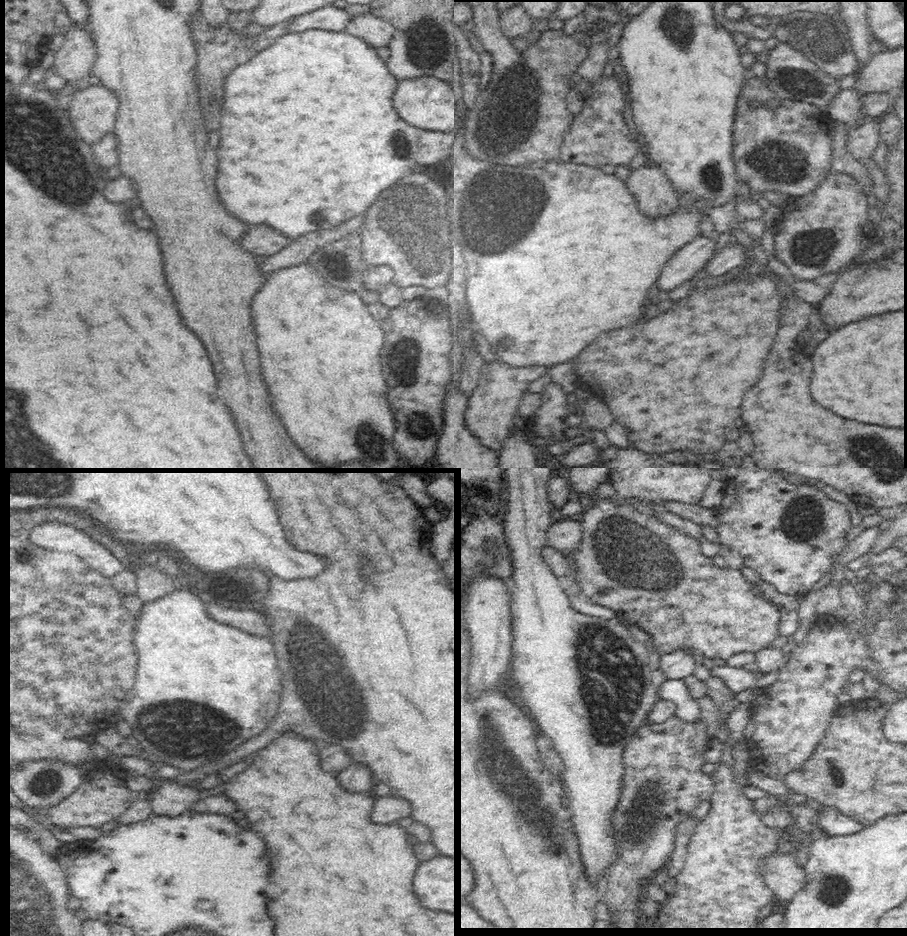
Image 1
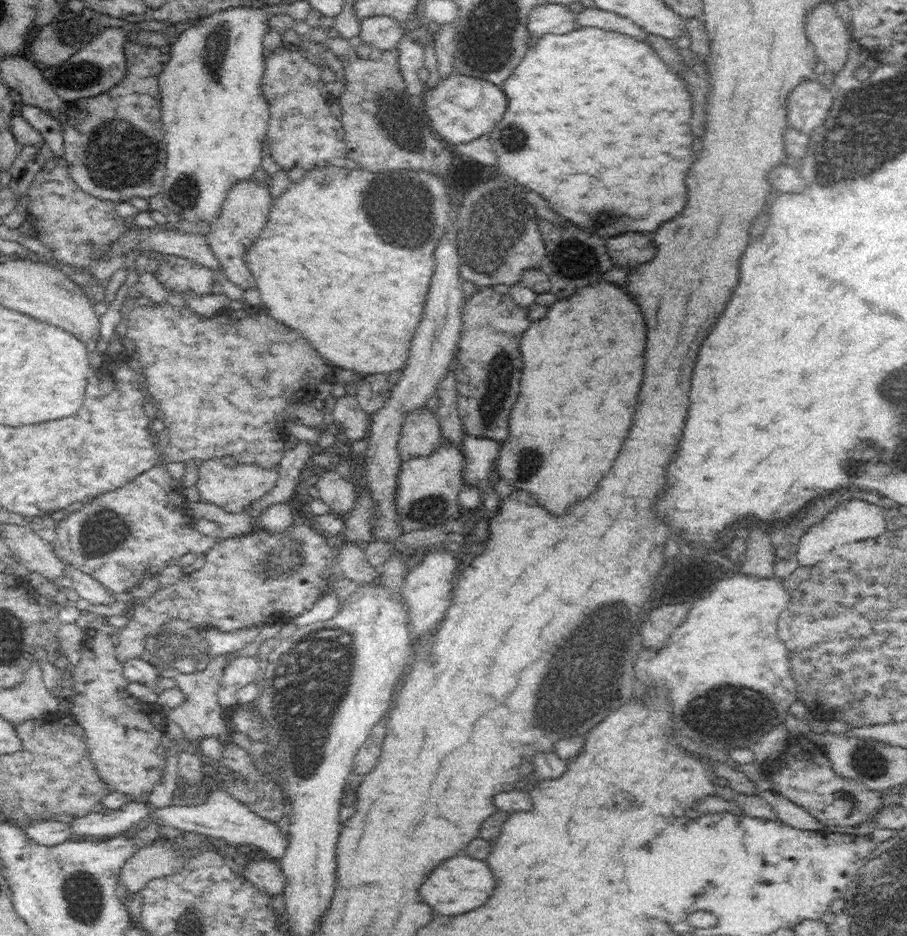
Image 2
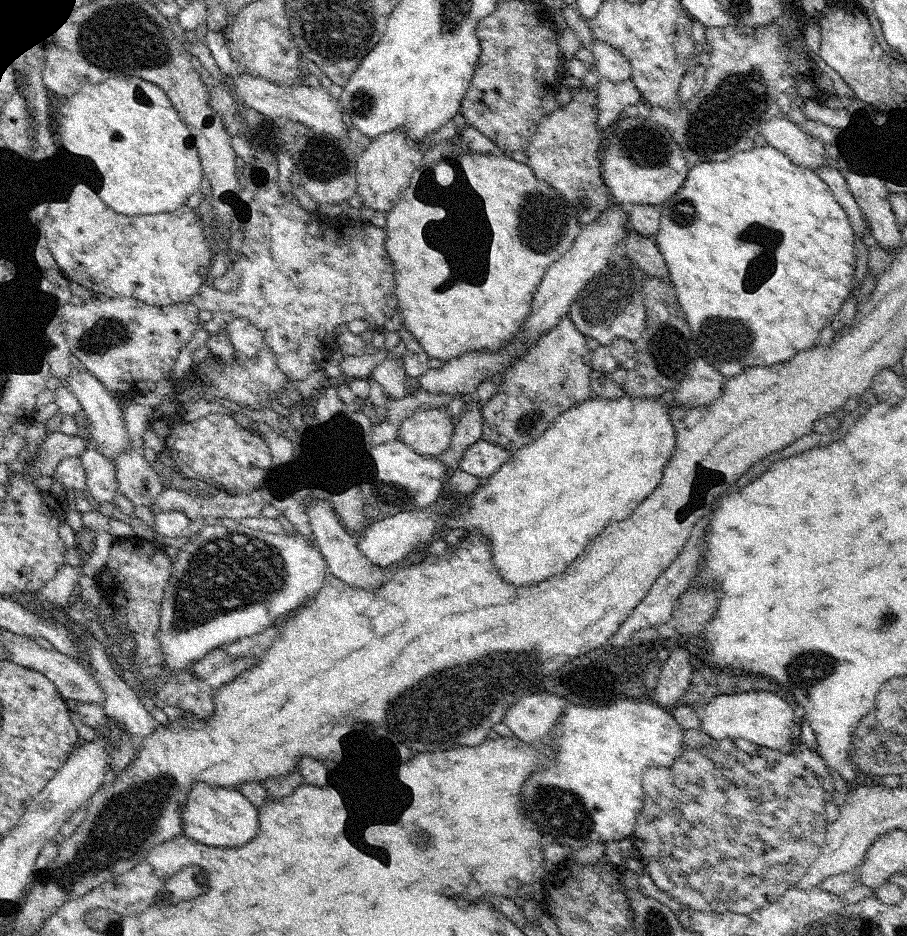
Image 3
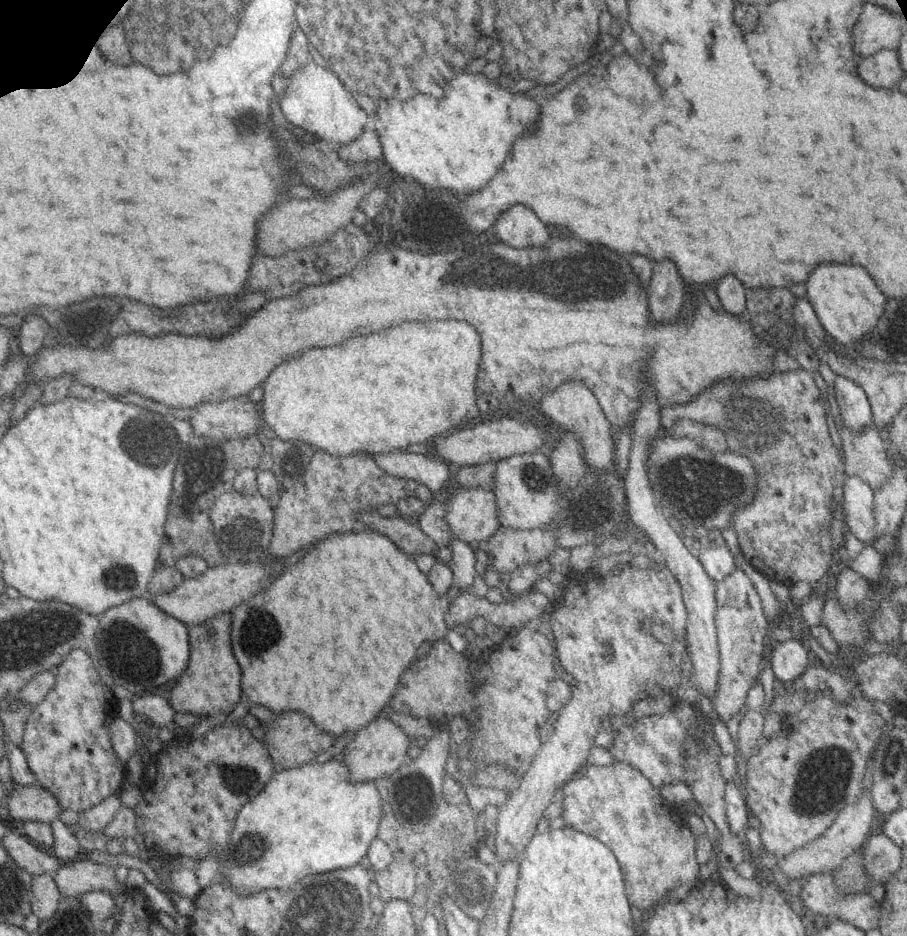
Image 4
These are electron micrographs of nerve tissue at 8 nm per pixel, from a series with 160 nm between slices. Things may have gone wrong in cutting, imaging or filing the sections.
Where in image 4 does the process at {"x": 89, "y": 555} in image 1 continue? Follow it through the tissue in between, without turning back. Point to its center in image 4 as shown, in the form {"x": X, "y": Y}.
{"x": 315, "y": 99}

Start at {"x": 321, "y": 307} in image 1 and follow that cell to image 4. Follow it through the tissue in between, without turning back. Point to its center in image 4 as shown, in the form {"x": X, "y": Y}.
{"x": 375, "y": 392}

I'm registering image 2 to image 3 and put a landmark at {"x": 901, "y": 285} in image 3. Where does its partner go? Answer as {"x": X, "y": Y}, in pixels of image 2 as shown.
{"x": 735, "y": 75}

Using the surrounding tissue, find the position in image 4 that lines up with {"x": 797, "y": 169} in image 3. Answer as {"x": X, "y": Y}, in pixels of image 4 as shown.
{"x": 6, "y": 553}

